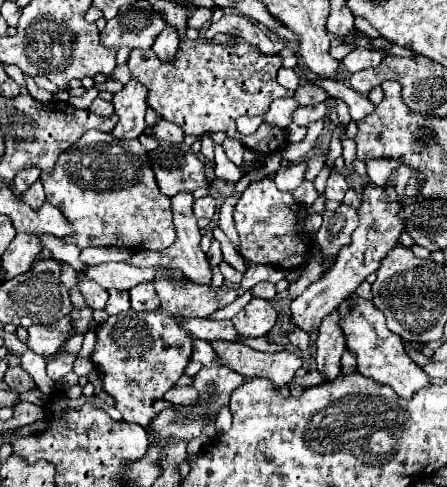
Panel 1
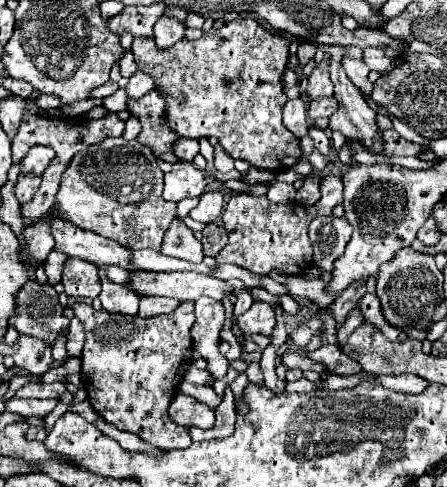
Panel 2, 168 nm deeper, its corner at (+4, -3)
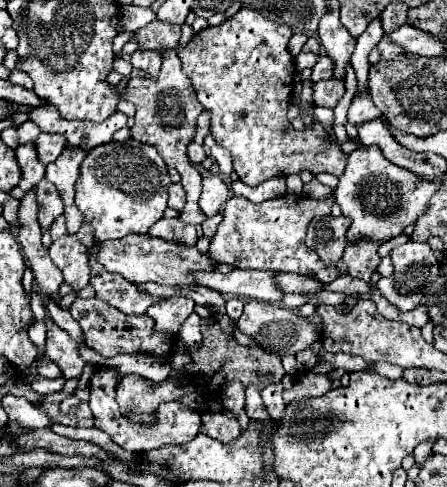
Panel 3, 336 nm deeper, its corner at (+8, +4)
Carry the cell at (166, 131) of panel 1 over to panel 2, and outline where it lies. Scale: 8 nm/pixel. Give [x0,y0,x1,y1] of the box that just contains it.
[172,138,198,162]

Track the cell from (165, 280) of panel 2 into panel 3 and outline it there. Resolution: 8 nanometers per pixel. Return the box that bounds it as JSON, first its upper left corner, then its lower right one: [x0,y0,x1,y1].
[196,269,284,303]

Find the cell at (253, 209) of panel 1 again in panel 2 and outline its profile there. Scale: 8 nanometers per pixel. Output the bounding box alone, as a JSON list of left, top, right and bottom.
[216,176,344,274]

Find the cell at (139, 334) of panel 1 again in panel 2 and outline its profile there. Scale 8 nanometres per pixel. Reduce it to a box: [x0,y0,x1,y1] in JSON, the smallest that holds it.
[74,302,194,450]

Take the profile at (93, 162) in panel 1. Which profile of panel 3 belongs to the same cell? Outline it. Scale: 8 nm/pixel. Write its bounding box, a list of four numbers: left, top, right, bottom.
[76,139,170,241]

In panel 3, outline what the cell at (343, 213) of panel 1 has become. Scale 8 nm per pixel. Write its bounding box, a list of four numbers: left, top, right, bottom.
[306,215,350,263]

